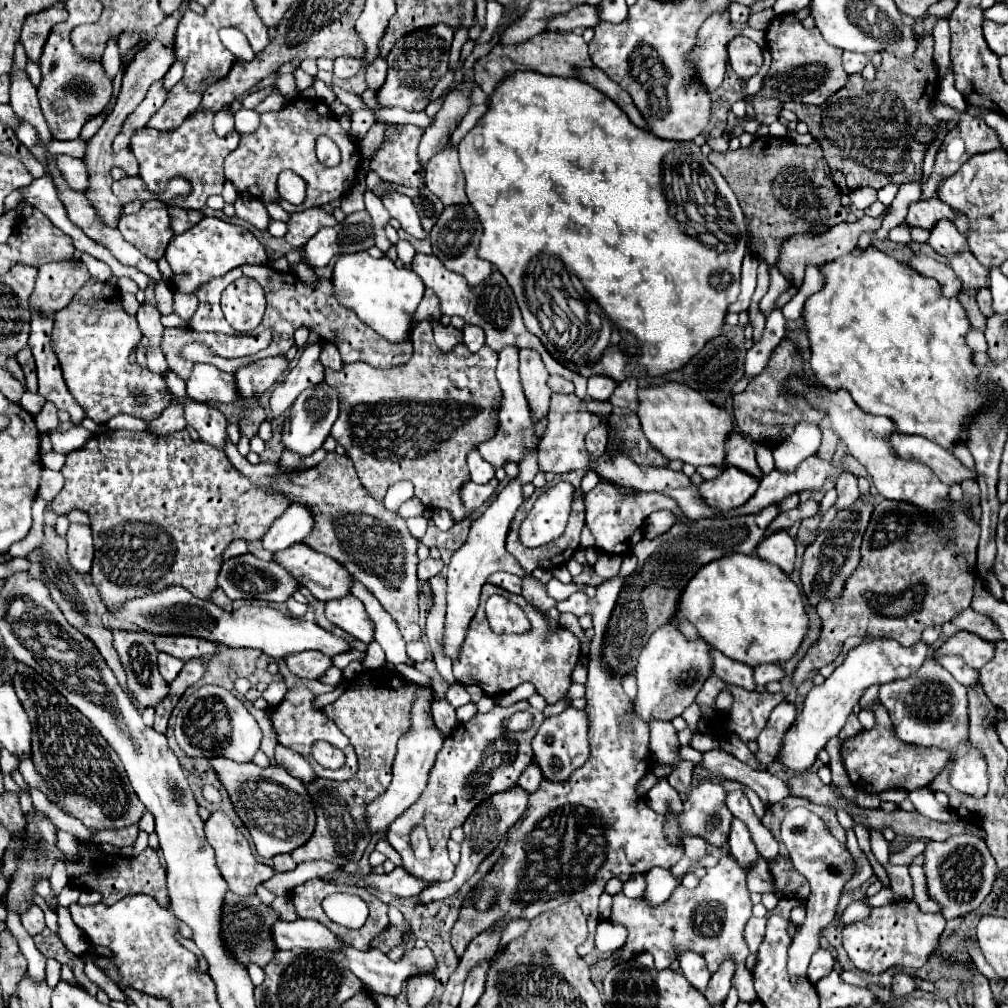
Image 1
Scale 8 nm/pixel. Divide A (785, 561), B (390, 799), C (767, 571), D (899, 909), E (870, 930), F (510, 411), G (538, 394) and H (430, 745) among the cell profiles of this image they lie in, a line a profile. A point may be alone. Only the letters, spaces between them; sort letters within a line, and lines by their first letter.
A
B H
C
D E
F
G

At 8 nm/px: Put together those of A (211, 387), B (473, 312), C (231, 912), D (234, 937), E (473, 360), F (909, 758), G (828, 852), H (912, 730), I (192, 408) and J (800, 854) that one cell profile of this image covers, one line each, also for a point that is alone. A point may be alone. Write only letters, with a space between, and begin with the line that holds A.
A
B
C D
E
F
G J
H
I

